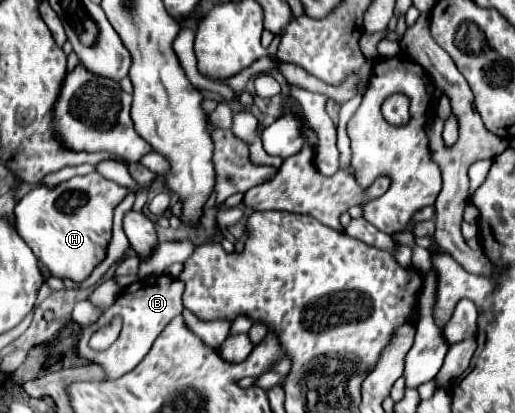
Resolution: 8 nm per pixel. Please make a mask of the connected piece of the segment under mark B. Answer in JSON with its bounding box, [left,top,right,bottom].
[78,273,184,379]

